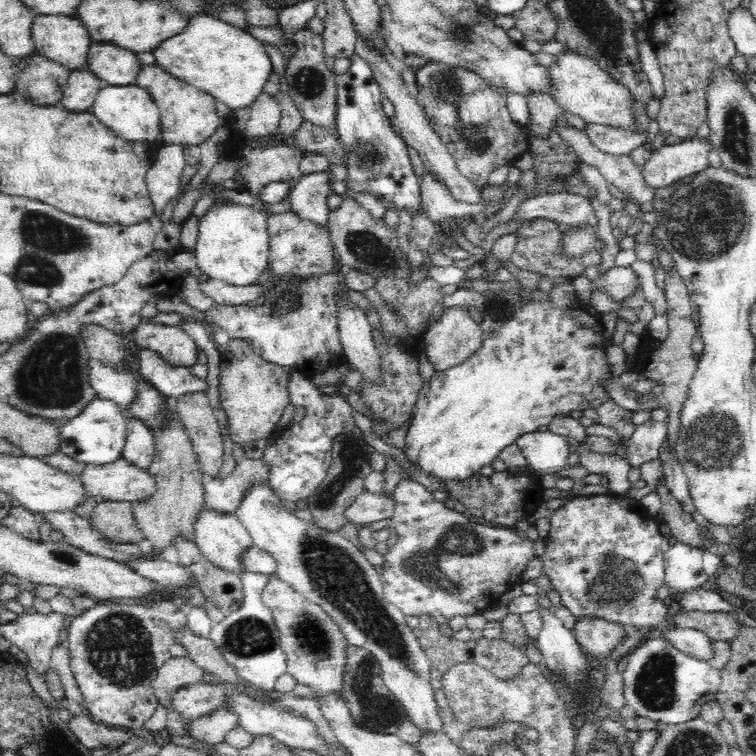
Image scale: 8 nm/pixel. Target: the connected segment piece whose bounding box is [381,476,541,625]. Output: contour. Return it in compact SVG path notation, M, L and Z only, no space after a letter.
M404 476L393 492L393 499L396 506L391 516L391 526L396 530L398 540L383 556L381 582L385 600L395 605L405 616L420 618L427 615L440 625L448 624L455 616L480 615L496 606L514 585L520 584L527 564L541 555L541 545L529 540L516 529L472 521L464 513L451 510L442 501L434 499L426 486L404 479Z

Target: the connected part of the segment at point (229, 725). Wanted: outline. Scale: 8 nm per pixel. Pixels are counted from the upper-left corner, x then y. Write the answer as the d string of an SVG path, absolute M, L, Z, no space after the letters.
M220 706L214 712L193 720L185 729L200 742L216 745L223 742L226 733L236 726L236 715L232 715L228 707Z

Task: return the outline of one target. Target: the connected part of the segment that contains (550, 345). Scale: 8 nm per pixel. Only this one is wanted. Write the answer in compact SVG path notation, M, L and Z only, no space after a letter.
M522 293L523 298L518 300L518 304L513 309L509 308L501 296L496 299L492 299L487 303L486 313L499 320L502 324L498 330L494 332L485 332L483 343L480 345L478 351L474 355L468 357L462 364L457 364L455 367L447 368L443 371L437 371L427 381L423 382L423 387L420 389L418 400L415 404L415 410L412 416L412 422L408 426L408 432L405 438L406 456L428 476L432 478L444 478L444 480L464 480L469 476L474 476L480 472L483 466L488 466L492 461L497 458L498 453L509 444L514 444L516 438L520 434L526 432L534 432L539 426L549 426L552 422L552 418L556 416L563 416L572 412L572 410L584 411L587 408L598 408L602 406L606 400L608 400L608 392L604 389L602 382L606 380L616 380L618 378L612 377L610 366L608 365L608 358L606 357L607 342L603 336L600 336L601 332L597 332L595 328L585 328L580 320L574 319L570 315L571 307L564 305L563 307L552 306L549 295L545 305L540 305L534 299L530 299L530 296Z

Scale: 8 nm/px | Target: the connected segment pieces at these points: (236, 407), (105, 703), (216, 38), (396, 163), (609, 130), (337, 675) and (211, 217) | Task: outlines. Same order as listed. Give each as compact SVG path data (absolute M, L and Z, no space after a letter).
M230 339L220 357L218 392L227 416L230 440L233 444L246 447L253 440L272 436L284 408L290 403L287 386L294 369L264 360L246 339Z
M98 601L94 608L71 618L67 626L71 672L84 698L85 710L95 723L122 726L124 729L143 732L143 724L158 706L152 689L159 669L173 656L170 646L176 642L174 634L187 624L187 611L172 612L165 608L149 608L138 601Z
M196 15L180 32L162 40L154 49L156 64L170 76L208 92L231 111L247 108L263 94L274 66L265 44L244 28L233 26L216 16Z
M356 53L350 56L348 72L337 76L336 134L344 145L347 188L354 192L372 192L384 204L392 202L398 210L404 206L414 214L422 212L420 182L410 164L406 142L392 128L391 119L384 113L380 103L380 86L372 68Z
M587 124L585 132L600 151L614 156L629 155L647 138L645 134L637 134L620 126L602 124Z
M276 573L269 575L270 582L262 592L262 601L271 611L276 626L280 629L280 646L287 658L287 672L294 674L300 684L310 686L316 698L342 695L344 688L344 666L348 641L340 627L324 610L308 601L288 584L279 580Z
M226 202L213 205L199 218L199 235L195 244L196 262L208 278L232 286L248 286L257 282L269 264L267 218L248 205Z

